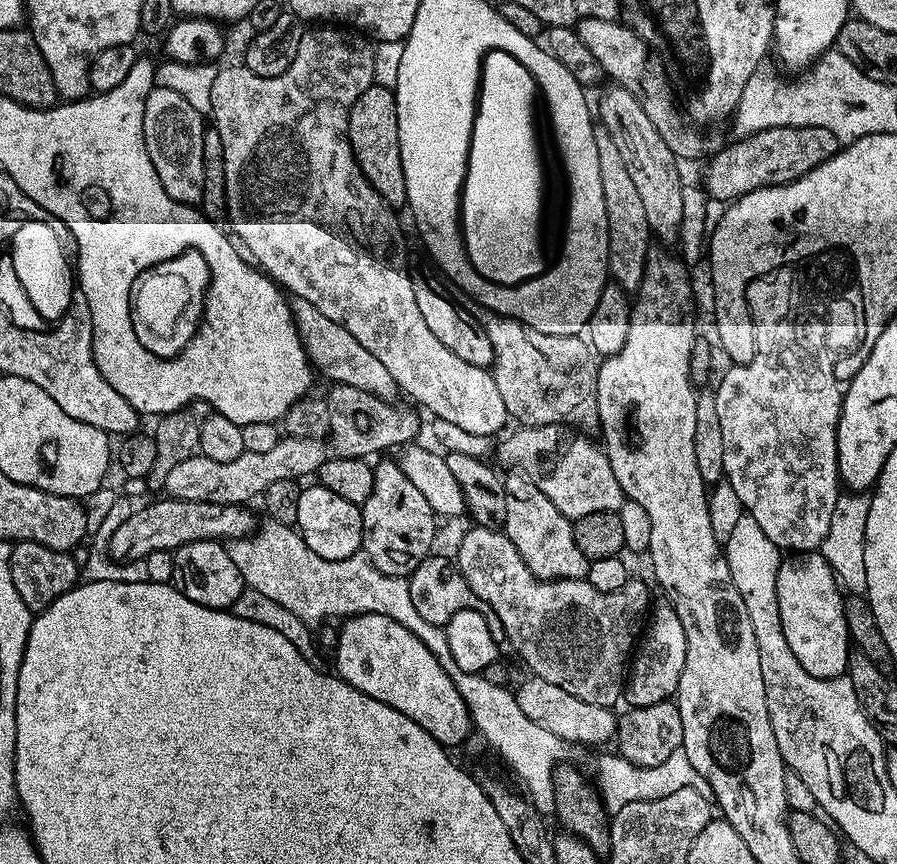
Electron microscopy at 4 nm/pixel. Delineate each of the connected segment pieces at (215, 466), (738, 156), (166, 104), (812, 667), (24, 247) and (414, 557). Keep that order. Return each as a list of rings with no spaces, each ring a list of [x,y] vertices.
[[[332,384],[329,389],[326,399],[330,410],[330,439],[327,442],[320,438],[284,436],[267,454],[245,451],[234,458],[234,462],[214,462],[214,458],[197,454],[186,458],[186,462],[178,462],[178,466],[166,474],[163,491],[174,500],[247,505],[252,502],[248,500],[255,496],[257,499],[273,482],[299,481],[300,476],[319,473],[322,462],[330,457],[372,458],[375,452],[384,452],[387,448],[396,450],[417,439],[421,413],[415,407],[395,408],[395,403],[378,400],[366,390],[345,384]]]
[[[780,126],[755,132],[734,142],[721,148],[707,161],[708,173],[704,176],[704,184],[711,199],[735,202],[759,188],[789,184],[834,158],[842,147],[842,142],[830,134],[830,130],[822,130],[822,126]]]
[[[153,87],[146,98],[146,110],[142,118],[146,150],[150,154],[150,162],[154,162],[154,170],[158,170],[158,178],[170,194],[183,204],[199,205],[203,198],[203,134],[206,129],[205,117],[182,94],[174,94],[174,90]]]
[[[819,550],[794,552],[781,559],[778,566],[778,618],[782,618],[786,643],[790,650],[794,650],[794,658],[802,662],[806,674],[832,680],[847,673],[850,641],[844,596],[836,575]]]
[[[24,220],[10,239],[12,268],[19,289],[30,295],[43,317],[60,320],[70,299],[71,274],[62,253],[62,238],[44,220]]]
[[[395,459],[384,460],[374,468],[374,486],[370,498],[361,507],[362,534],[364,535],[363,555],[384,576],[409,577],[422,561],[427,560],[433,551],[432,539],[436,536],[436,523],[438,517],[433,512],[430,502],[426,502],[426,494],[402,474],[399,463]]]

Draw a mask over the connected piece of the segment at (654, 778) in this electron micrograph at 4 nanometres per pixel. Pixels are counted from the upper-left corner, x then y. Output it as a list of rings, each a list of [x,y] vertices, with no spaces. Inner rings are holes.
[[[683,747],[674,750],[674,754],[670,754],[670,758],[666,758],[666,762],[658,762],[658,766],[646,766],[645,768],[631,764],[625,756],[619,754],[604,756],[596,764],[594,787],[599,792],[605,809],[612,814],[622,810],[622,806],[630,806],[630,802],[666,798],[666,794],[674,794],[674,790],[693,788],[698,790],[698,794],[712,796],[706,778],[702,778],[702,774],[698,774],[698,770],[694,770],[694,766],[690,766],[690,758],[686,758]]]

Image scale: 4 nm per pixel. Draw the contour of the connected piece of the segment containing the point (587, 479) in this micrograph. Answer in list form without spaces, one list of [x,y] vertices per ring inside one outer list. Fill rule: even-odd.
[[[558,424],[545,428],[520,426],[515,430],[517,432],[513,436],[505,435],[505,440],[495,445],[494,456],[508,470],[519,470],[524,474],[529,472],[532,476],[539,474],[540,463],[544,460],[544,481],[539,481],[539,490],[550,498],[568,520],[575,522],[584,515],[599,511],[619,513],[626,497],[622,486],[618,486],[618,478],[614,478],[607,451],[597,441],[596,445],[587,435]]]

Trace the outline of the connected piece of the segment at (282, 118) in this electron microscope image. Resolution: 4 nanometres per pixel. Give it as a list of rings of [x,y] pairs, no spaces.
[[[312,26],[302,34],[302,42],[298,42],[298,54],[294,54],[294,62],[282,74],[259,76],[243,66],[224,69],[221,67],[217,71],[214,86],[210,90],[212,103],[210,120],[212,119],[211,123],[221,135],[222,149],[225,150],[224,207],[226,216],[232,219],[231,231],[234,236],[234,231],[236,231],[235,239],[243,245],[246,252],[246,247],[248,247],[247,255],[267,275],[271,276],[281,289],[287,290],[297,300],[305,300],[318,306],[318,310],[322,310],[326,318],[334,318],[334,322],[346,326],[346,330],[350,330],[350,334],[354,334],[354,338],[358,338],[358,342],[362,342],[362,346],[366,346],[366,350],[370,350],[370,354],[374,354],[374,358],[378,358],[378,362],[382,362],[382,366],[390,370],[390,378],[394,378],[394,382],[400,387],[405,397],[413,396],[417,400],[415,403],[421,409],[429,408],[433,417],[454,422],[455,425],[468,430],[470,434],[495,437],[496,432],[505,431],[503,430],[504,423],[509,423],[510,417],[506,410],[506,402],[502,402],[502,394],[498,394],[498,386],[494,382],[492,373],[488,368],[470,366],[470,362],[462,362],[462,358],[458,358],[458,354],[452,353],[451,350],[446,350],[446,346],[442,346],[442,342],[434,338],[430,326],[426,326],[426,321],[418,310],[418,302],[414,302],[412,280],[408,276],[406,259],[404,260],[404,236],[400,233],[399,222],[396,221],[397,213],[388,207],[387,202],[378,194],[378,190],[374,190],[374,186],[366,182],[348,141],[350,110],[354,102],[358,102],[358,94],[362,94],[362,90],[369,88],[376,78],[374,74],[376,53],[373,45],[368,45],[367,39],[359,40],[356,36],[359,35],[348,30],[341,30],[336,26]]]

